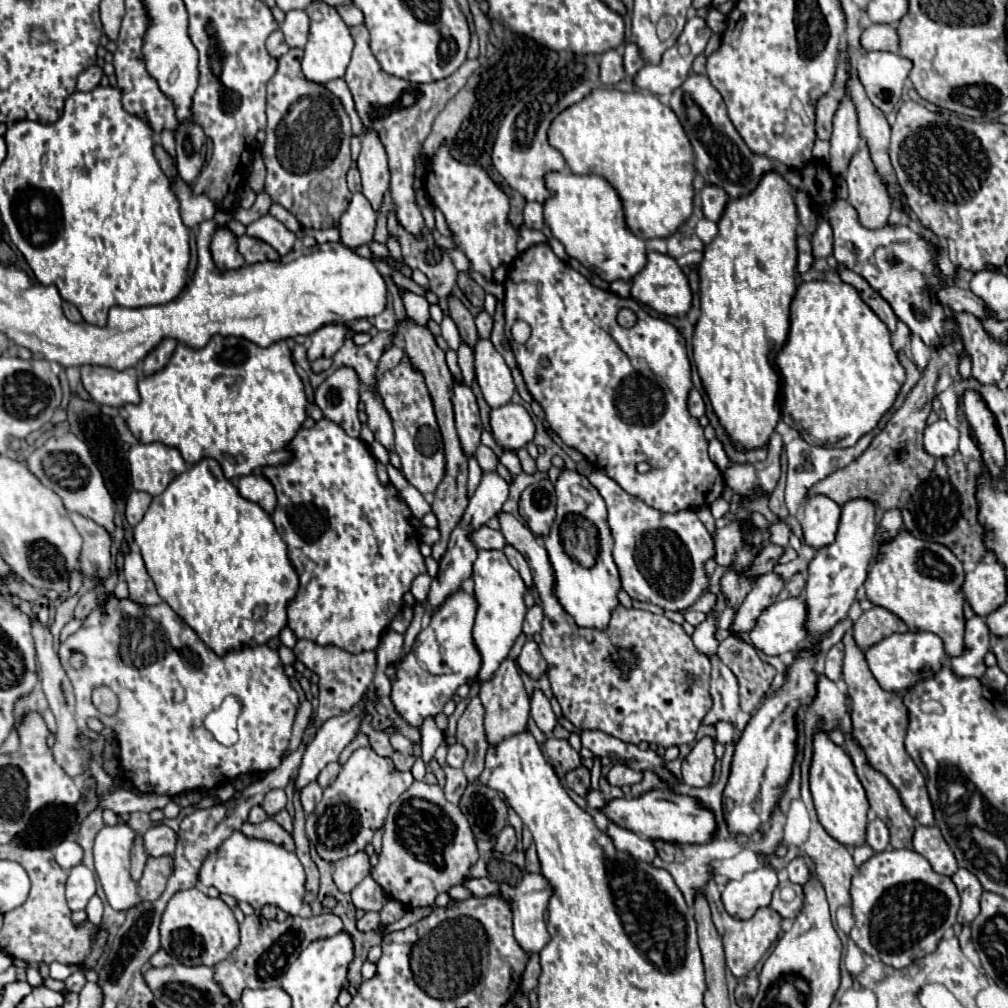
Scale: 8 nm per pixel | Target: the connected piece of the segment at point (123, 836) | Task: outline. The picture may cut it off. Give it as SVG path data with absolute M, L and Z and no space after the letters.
M117 823L117 825L105 825L97 837L95 837L95 871L97 877L103 885L103 891L107 895L109 905L115 911L125 911L133 905L139 903L137 897L137 885L133 885L133 879L129 875L129 865L131 865L131 849L135 843L135 831L127 823Z

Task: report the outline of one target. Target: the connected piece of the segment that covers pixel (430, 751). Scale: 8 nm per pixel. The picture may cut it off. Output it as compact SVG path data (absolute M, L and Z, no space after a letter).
M433 719L425 721L425 725L421 727L421 751L423 751L421 759L427 765L427 769L429 769L433 755L435 755L435 749L441 745L441 741L443 741L443 731L437 729Z

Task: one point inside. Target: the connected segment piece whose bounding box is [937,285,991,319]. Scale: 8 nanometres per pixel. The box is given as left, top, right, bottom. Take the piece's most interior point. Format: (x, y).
(957, 298)

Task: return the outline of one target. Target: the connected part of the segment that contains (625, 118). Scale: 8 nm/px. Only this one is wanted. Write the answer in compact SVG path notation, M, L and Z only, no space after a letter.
M593 89L585 101L571 105L553 121L549 129L549 143L563 153L569 169L577 175L595 173L605 177L619 193L629 229L639 239L665 239L673 235L693 213L693 179L697 177L693 147L671 107L663 105L657 95L649 91L619 91L619 89Z

